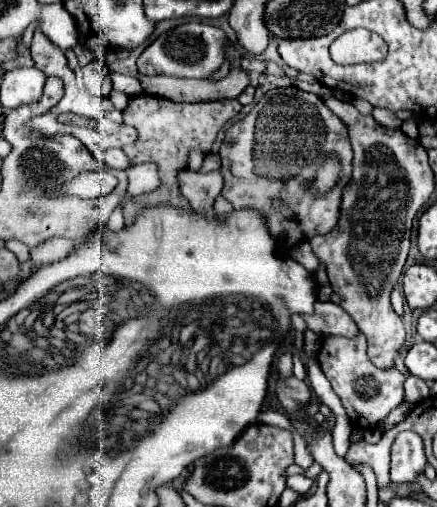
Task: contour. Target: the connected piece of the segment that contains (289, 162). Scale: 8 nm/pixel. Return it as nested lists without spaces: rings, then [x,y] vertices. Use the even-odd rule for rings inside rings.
[[[297,87],[267,91],[245,119],[227,131],[219,153],[223,159],[221,175],[225,179],[221,195],[235,209],[257,209],[267,219],[267,229],[275,237],[279,257],[285,257],[287,249],[299,239],[325,235],[337,225],[343,185],[349,183],[351,177],[353,151],[347,125],[341,117],[327,111],[317,95],[305,93]],[[329,155],[335,155],[341,165],[337,185],[327,193],[311,193],[317,167]],[[273,199],[279,199],[293,217],[285,217],[277,211],[271,205]]]

